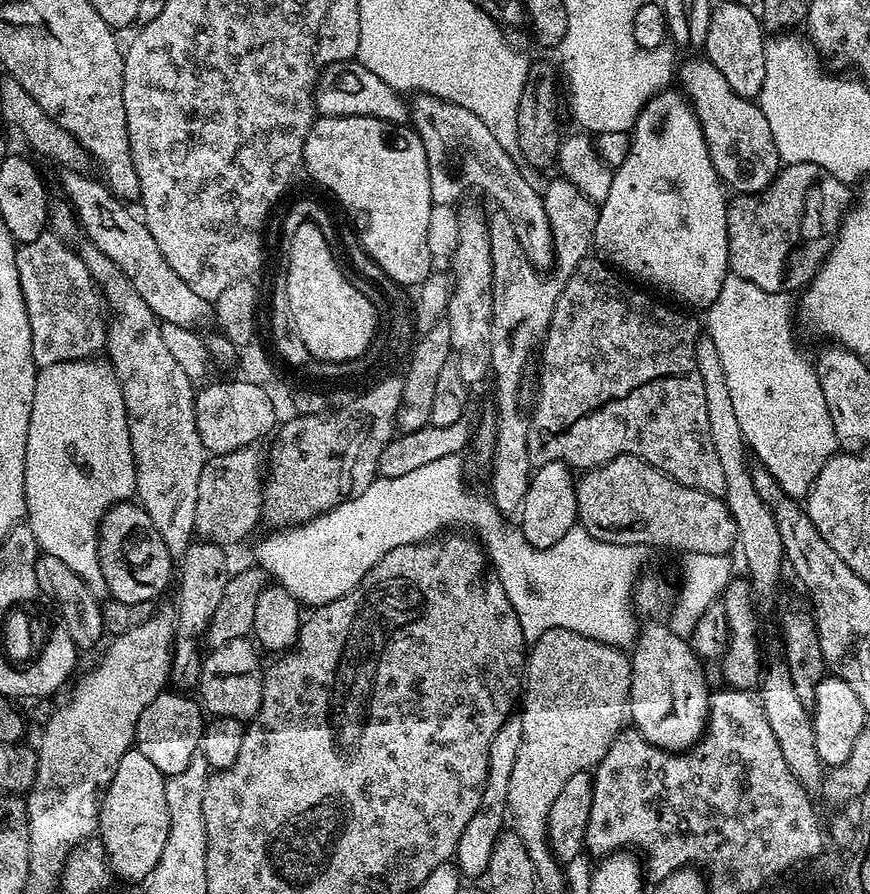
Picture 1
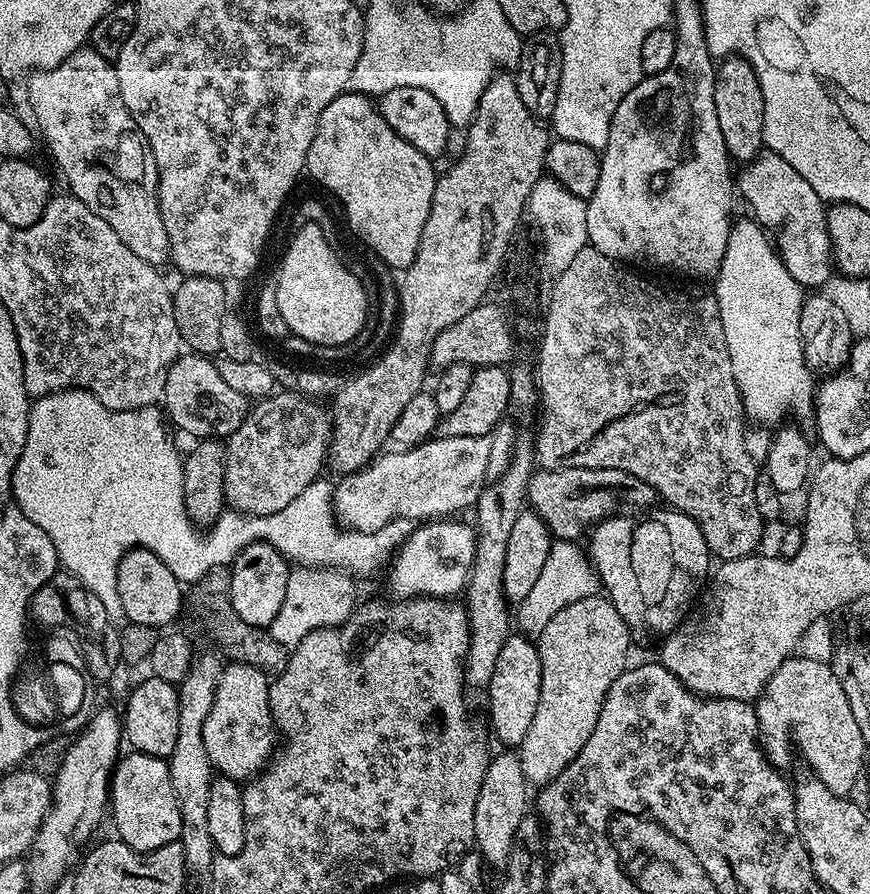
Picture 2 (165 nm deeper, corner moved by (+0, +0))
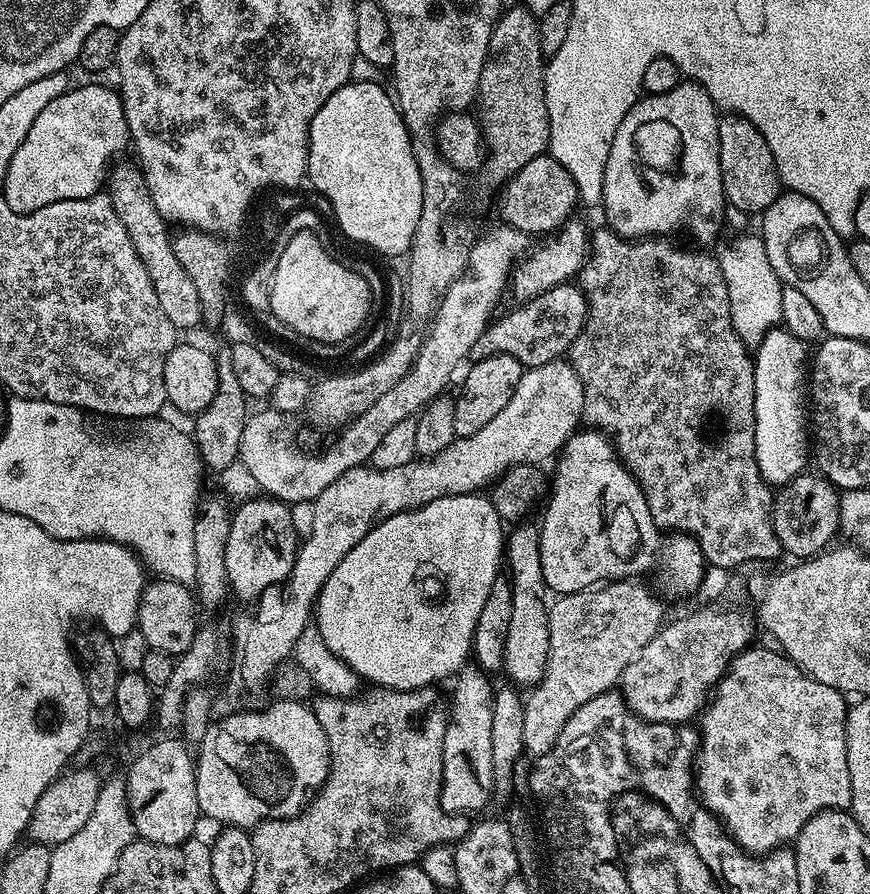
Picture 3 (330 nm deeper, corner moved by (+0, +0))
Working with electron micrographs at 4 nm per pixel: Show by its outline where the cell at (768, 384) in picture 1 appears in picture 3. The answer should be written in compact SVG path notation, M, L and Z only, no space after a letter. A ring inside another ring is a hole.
M756 234L740 236L725 248L718 259L730 294L731 321L735 332L744 344L756 348L764 334L782 320L781 292L784 286L766 258L764 239Z

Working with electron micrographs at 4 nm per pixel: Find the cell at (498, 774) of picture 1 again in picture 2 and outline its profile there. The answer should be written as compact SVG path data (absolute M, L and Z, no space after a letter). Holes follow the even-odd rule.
M523 634L509 635L508 640L498 653L498 662L494 662L494 674L490 674L490 682L486 689L488 695L488 720L492 723L492 732L504 743L508 750L519 749L526 738L526 730L530 730L530 722L534 722L534 713L538 710L538 694L542 690L542 662L540 655L528 636Z

